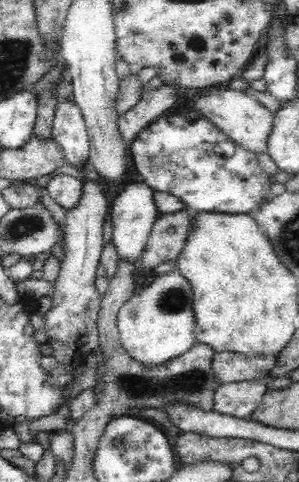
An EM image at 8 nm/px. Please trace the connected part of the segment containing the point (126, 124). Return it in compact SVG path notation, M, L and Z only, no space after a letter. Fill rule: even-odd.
M162 84L159 89L155 89L149 92L143 92L139 100L136 100L125 112L118 114L117 124L118 131L120 132L122 143L129 144L134 139L134 136L137 136L138 130L141 130L144 126L147 126L149 122L153 122L158 114L162 112L167 112L168 108L173 106L173 103L176 101L176 93L178 86L174 84Z

